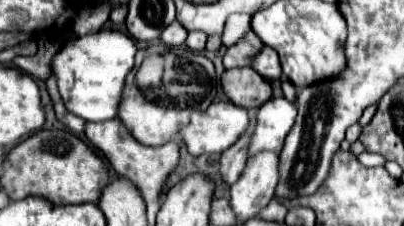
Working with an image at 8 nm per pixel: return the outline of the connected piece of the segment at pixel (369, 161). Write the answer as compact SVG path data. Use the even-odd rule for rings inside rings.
M365 151L365 153L361 153L357 159L359 159L359 163L363 163L365 167L377 167L377 165L385 165L385 159L383 159L381 155L375 155L375 153L371 153L371 151Z

